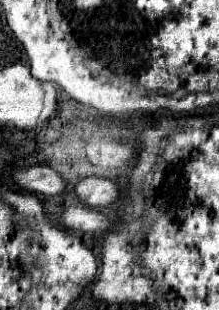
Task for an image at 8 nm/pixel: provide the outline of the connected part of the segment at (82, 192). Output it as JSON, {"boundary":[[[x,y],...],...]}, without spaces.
{"boundary":[[[85,177],[75,185],[75,195],[89,207],[109,207],[119,201],[121,191],[111,179]]]}

